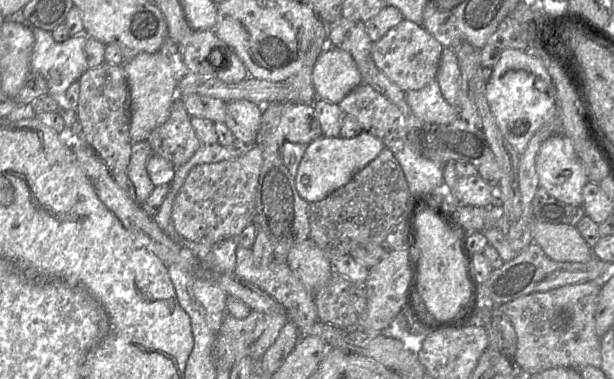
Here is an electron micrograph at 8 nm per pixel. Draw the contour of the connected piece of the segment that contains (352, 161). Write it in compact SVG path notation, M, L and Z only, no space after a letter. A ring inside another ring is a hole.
M363 130L353 138L321 136L307 145L299 163L295 185L299 195L309 203L321 201L344 186L384 148L380 139Z

